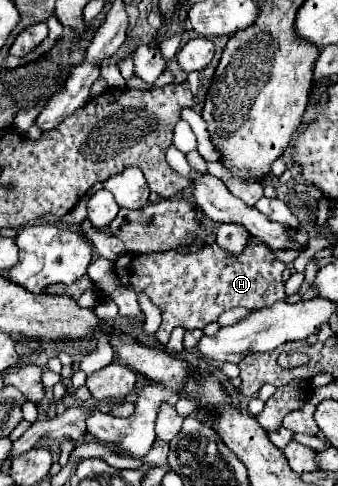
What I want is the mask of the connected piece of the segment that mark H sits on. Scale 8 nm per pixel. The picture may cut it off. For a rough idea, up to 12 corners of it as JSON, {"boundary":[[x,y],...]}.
{"boundary":[[250,236],[232,256],[122,254],[122,288],[160,308],[155,337],[286,300],[284,262]]}

